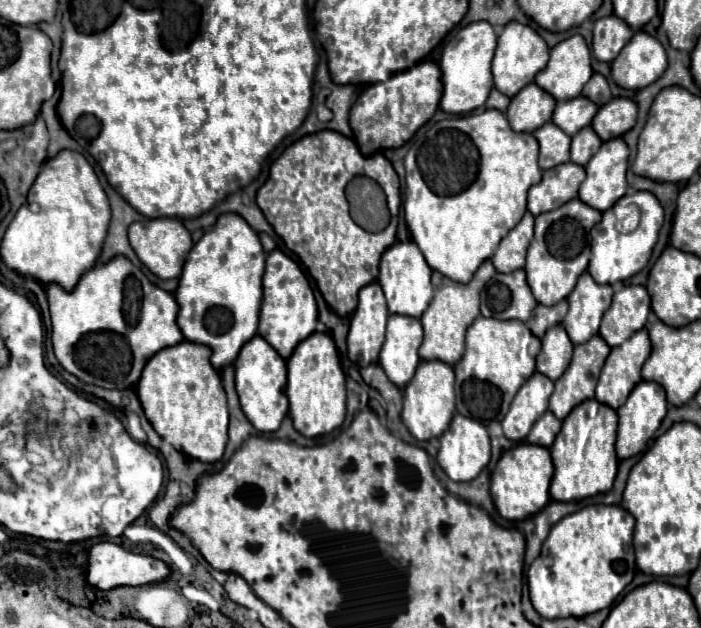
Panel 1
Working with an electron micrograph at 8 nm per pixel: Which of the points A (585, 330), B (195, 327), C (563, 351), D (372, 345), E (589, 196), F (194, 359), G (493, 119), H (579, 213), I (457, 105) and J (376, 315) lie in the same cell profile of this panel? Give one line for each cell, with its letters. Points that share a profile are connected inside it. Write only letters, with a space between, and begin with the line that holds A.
A
B
C
D J
E
F
G
H
I

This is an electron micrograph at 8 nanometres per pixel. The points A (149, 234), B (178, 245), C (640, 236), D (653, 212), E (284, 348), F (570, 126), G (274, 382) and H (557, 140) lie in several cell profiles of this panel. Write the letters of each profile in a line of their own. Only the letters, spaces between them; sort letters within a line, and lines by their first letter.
A B
C D
E
F
G
H

